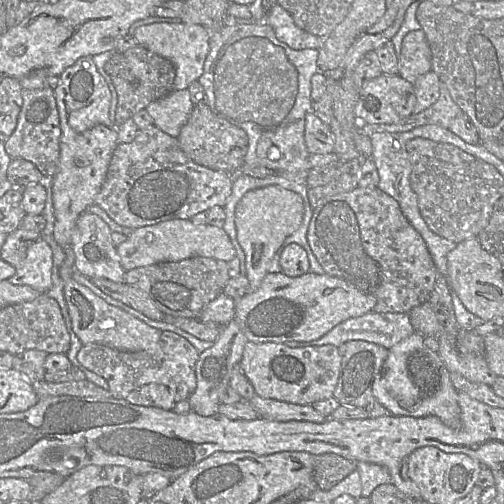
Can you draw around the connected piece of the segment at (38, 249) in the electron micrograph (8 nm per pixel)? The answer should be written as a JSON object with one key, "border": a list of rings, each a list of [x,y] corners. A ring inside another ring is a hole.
{"border":[[[20,227],[7,235],[1,249],[1,259],[16,268],[15,275],[8,279],[12,284],[28,285],[40,293],[46,293],[52,287],[53,253],[41,231]]]}

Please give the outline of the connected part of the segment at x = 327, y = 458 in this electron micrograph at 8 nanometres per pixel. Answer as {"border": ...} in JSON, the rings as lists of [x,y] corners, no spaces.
{"border":[[[328,453],[314,457],[313,478],[322,491],[329,491],[357,469],[358,462]]]}

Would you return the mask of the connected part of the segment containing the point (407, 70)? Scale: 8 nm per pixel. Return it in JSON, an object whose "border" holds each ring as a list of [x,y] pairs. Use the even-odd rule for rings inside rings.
{"border":[[[422,29],[408,32],[402,41],[398,75],[414,85],[416,79],[432,70],[431,50]]]}

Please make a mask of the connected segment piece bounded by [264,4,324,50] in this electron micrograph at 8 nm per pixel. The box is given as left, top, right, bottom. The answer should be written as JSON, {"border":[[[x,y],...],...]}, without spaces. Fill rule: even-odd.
{"border":[[[275,4],[266,14],[265,20],[278,40],[294,50],[320,49],[324,38],[310,34],[299,28],[292,16],[279,4]]]}

